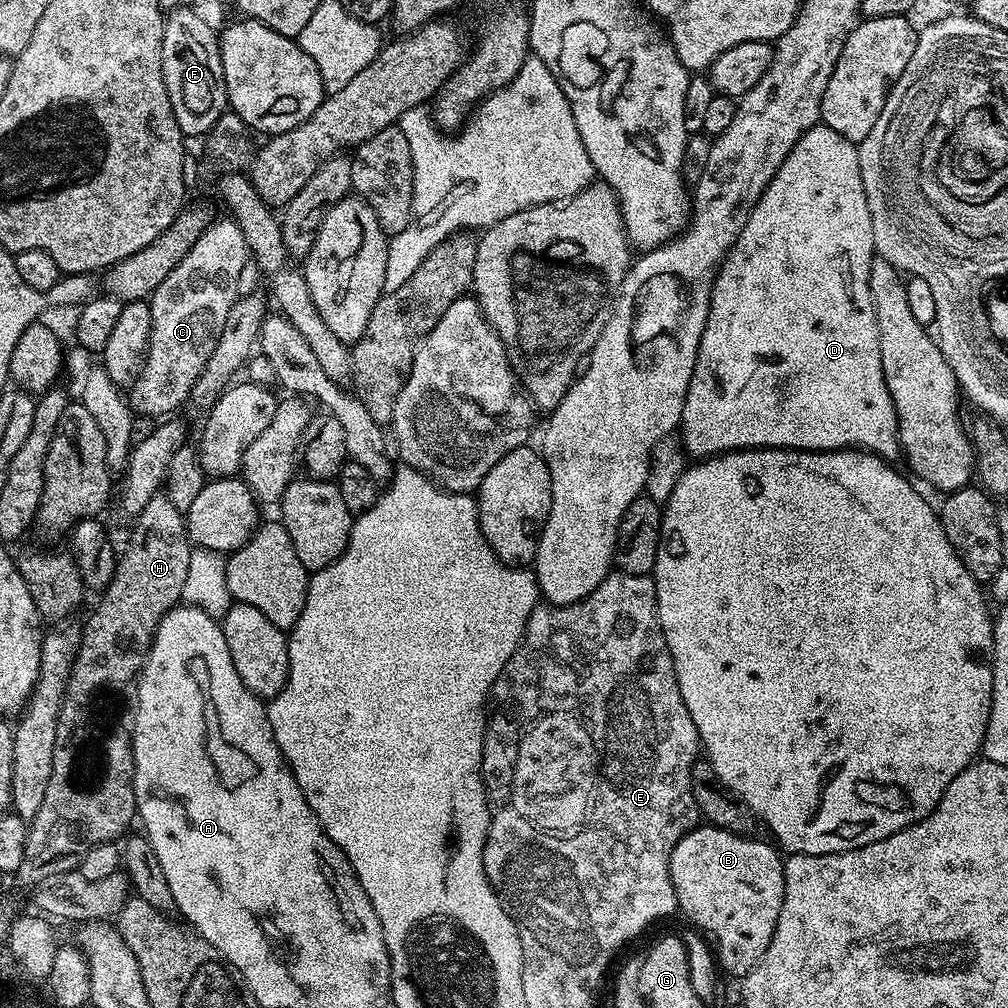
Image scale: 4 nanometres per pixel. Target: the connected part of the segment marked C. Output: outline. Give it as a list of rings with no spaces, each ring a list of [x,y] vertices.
[[[231,218],[213,219],[208,229],[194,242],[192,249],[166,274],[166,278],[150,297],[150,342],[148,353],[144,359],[144,369],[140,377],[130,388],[130,404],[139,415],[155,416],[157,418],[167,417],[183,400],[187,401],[192,395],[192,387],[198,382],[206,362],[216,345],[216,335],[226,326],[226,317],[230,314],[230,306],[238,299],[236,287],[238,274],[242,272],[243,266],[250,260],[249,251],[245,247],[242,230]]]

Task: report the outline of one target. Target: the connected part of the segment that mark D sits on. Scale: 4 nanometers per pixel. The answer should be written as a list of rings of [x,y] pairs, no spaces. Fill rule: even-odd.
[[[823,122],[815,124],[813,128],[806,130],[806,134],[802,134],[794,150],[790,150],[786,162],[778,166],[778,174],[774,174],[770,186],[766,186],[762,198],[748,216],[738,242],[728,251],[727,258],[716,274],[710,310],[706,326],[702,330],[698,358],[694,374],[690,378],[686,402],[682,406],[678,429],[679,439],[689,457],[719,456],[722,452],[738,452],[742,448],[797,448],[803,452],[835,452],[838,448],[859,448],[872,452],[875,456],[883,456],[889,462],[901,455],[898,418],[882,370],[882,354],[878,350],[878,322],[870,294],[870,266],[875,250],[870,206],[866,202],[857,145],[827,128]]]

